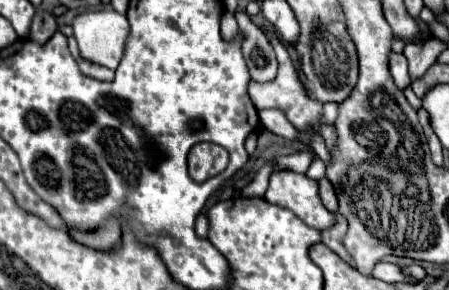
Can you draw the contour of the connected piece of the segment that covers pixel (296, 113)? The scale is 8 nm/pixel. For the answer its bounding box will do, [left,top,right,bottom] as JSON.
[248,30,338,152]

